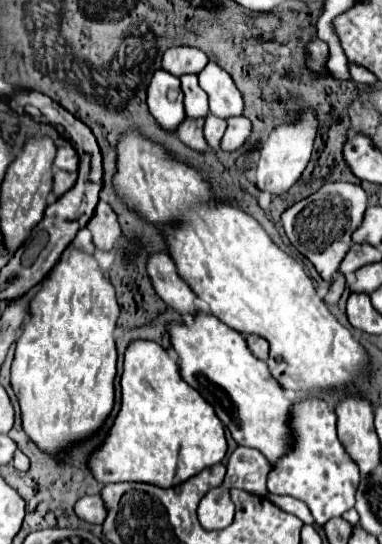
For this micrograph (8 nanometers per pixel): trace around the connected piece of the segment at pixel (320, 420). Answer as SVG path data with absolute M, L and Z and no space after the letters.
M311 399L293 405L291 427L295 445L287 457L283 457L267 477L267 489L275 495L291 495L307 503L317 525L325 525L331 517L341 517L355 507L355 493L361 481L359 467L345 453L335 431L335 413L327 401Z

